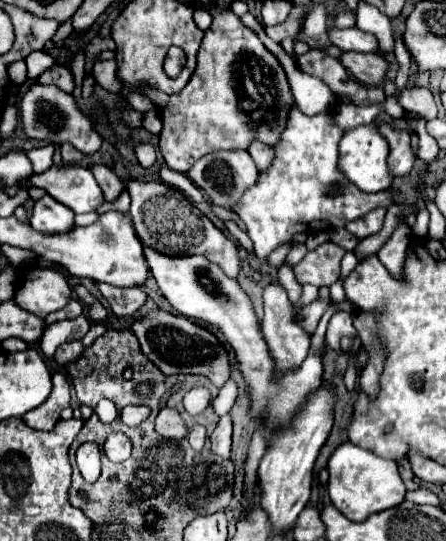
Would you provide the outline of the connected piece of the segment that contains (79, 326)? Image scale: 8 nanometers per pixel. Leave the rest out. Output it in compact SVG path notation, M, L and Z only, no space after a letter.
M79 315L77 319L65 319L65 321L57 321L53 325L49 325L39 341L39 349L43 351L43 355L47 359L53 359L55 349L61 343L73 341L73 339L81 339L87 331L89 331L89 319L85 315Z

